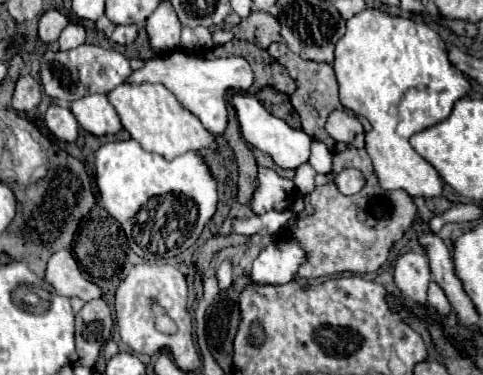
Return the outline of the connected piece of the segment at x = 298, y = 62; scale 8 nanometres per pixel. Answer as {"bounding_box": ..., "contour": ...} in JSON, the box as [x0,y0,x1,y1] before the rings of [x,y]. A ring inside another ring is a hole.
{"bounding_box":[268,40,342,152],"contour":[[[282,40],[282,42],[274,42],[268,46],[268,54],[272,58],[276,58],[286,70],[288,74],[294,78],[294,82],[298,84],[296,92],[290,96],[290,102],[294,106],[294,110],[298,112],[300,116],[300,122],[302,122],[302,130],[306,134],[310,134],[312,138],[320,138],[332,152],[336,152],[336,140],[332,140],[326,130],[324,130],[324,124],[326,124],[326,118],[330,112],[334,110],[342,110],[342,104],[338,100],[338,82],[336,82],[336,76],[334,76],[334,70],[330,64],[322,64],[322,62],[308,62],[308,60],[302,60],[300,56],[292,54],[292,50],[288,48],[288,44]]]}

